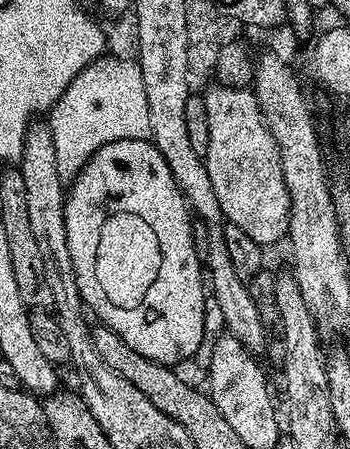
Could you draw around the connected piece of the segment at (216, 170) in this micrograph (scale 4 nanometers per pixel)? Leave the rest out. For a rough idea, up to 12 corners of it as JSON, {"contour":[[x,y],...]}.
{"contour":[[216,83],[203,102],[205,160],[223,217],[246,226],[283,167],[250,88]]}

